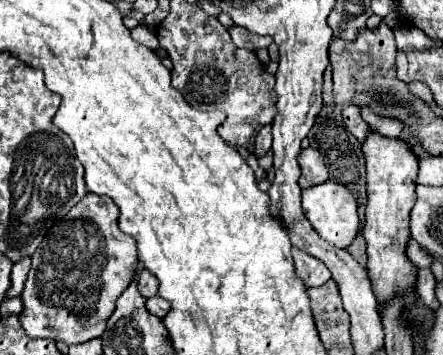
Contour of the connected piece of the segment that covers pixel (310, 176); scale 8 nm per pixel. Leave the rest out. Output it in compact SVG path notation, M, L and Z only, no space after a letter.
M312 147L302 149L302 153L298 155L298 163L302 169L302 177L298 181L300 187L312 187L312 185L320 185L320 183L328 181L326 163L316 149L312 149Z

